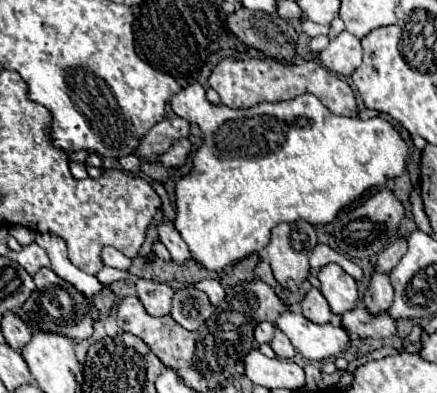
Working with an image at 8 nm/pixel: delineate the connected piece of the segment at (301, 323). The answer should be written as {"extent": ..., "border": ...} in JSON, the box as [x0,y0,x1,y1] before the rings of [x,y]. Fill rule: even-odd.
{"extent":[277,311,353,361],"border":[[[293,311],[281,313],[277,319],[277,327],[291,339],[293,347],[311,361],[337,357],[353,343],[353,335],[339,323],[317,325],[301,313]]]}

